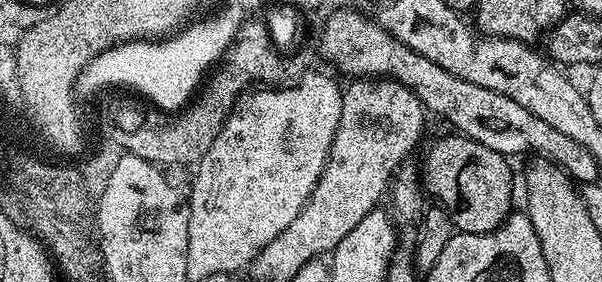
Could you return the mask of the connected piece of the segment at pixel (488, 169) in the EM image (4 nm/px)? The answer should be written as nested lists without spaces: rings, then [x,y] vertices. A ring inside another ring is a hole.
[[[450,132],[447,138],[438,138],[426,150],[420,165],[420,181],[422,189],[437,205],[448,212],[455,231],[463,234],[483,234],[492,232],[506,221],[512,213],[510,206],[514,202],[514,174],[510,171],[511,159],[507,155],[496,152],[476,140],[464,137],[463,134]]]

